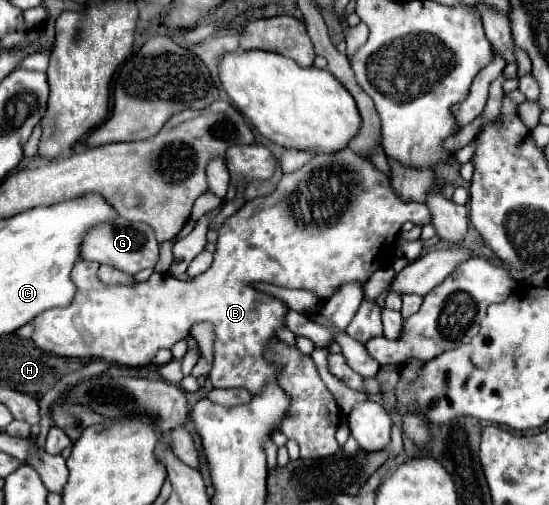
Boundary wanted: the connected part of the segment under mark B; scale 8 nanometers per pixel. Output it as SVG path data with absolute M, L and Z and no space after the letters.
M343 148L339 152L331 152L331 154L317 154L315 158L311 158L303 168L291 172L291 174L283 174L283 178L279 180L277 188L269 194L269 196L261 196L261 198L253 198L251 202L247 202L241 210L237 210L237 214L233 214L229 220L225 220L219 228L217 228L217 250L215 250L215 260L211 264L211 268L207 272L203 272L201 276L195 276L195 278L187 278L183 282L177 282L177 278L169 276L169 274L159 274L155 272L147 282L141 282L141 284L135 284L135 286L107 286L103 284L99 278L97 278L97 268L99 264L95 262L89 262L89 260L79 260L73 268L73 282L77 286L77 294L73 298L73 302L65 308L51 308L43 314L39 314L33 324L35 324L35 334L33 334L33 342L41 348L41 350L47 350L47 352L55 352L59 356L71 356L71 358L103 358L107 362L115 362L115 364L121 364L121 366L143 366L143 364L149 364L151 358L155 356L155 352L159 348L171 348L175 342L179 340L187 340L191 336L191 328L199 322L209 322L213 326L213 332L215 332L215 340L213 340L213 370L209 374L211 382L215 388L245 388L249 390L251 394L259 394L265 384L269 382L275 382L277 380L277 366L271 364L267 358L265 358L265 352L267 352L267 346L273 338L277 338L277 330L285 328L285 314L289 312L289 306L281 300L281 298L275 298L267 292L261 292L257 288L253 288L255 282L265 282L265 284L275 284L275 286L281 286L281 288L297 288L297 290L309 290L313 292L319 300L327 300L331 298L331 294L335 294L339 290L341 284L347 284L347 282L359 282L359 284L365 284L373 272L381 270L381 268L387 268L391 266L393 262L393 244L395 244L395 238L397 234L401 232L401 226L405 222L413 222L413 224L429 224L431 222L431 214L427 212L427 206L425 204L419 204L419 202L403 202L393 186L391 186L391 178L383 172L379 172L371 160L363 158L363 154L357 154L357 152L351 152L349 148Z

